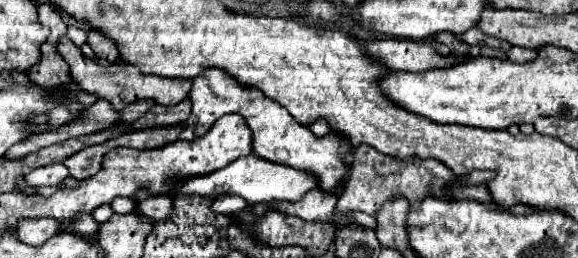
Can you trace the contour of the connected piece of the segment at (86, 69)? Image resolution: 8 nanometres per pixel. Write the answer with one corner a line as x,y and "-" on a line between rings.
63,38
57,44
57,50
65,58
65,62
71,66
73,82
79,84
85,92
91,92
91,94
97,94
99,98
109,100
117,112
121,112
127,104
131,104
135,100
153,100
155,104
161,104
161,106
179,104
181,100
185,100
189,96
189,90
193,86
193,80
183,80
183,78
173,80
173,78
163,78
157,74
143,74
133,66
125,66
123,62
115,62
107,68
99,66
97,62
85,58
81,48
77,48
69,38

